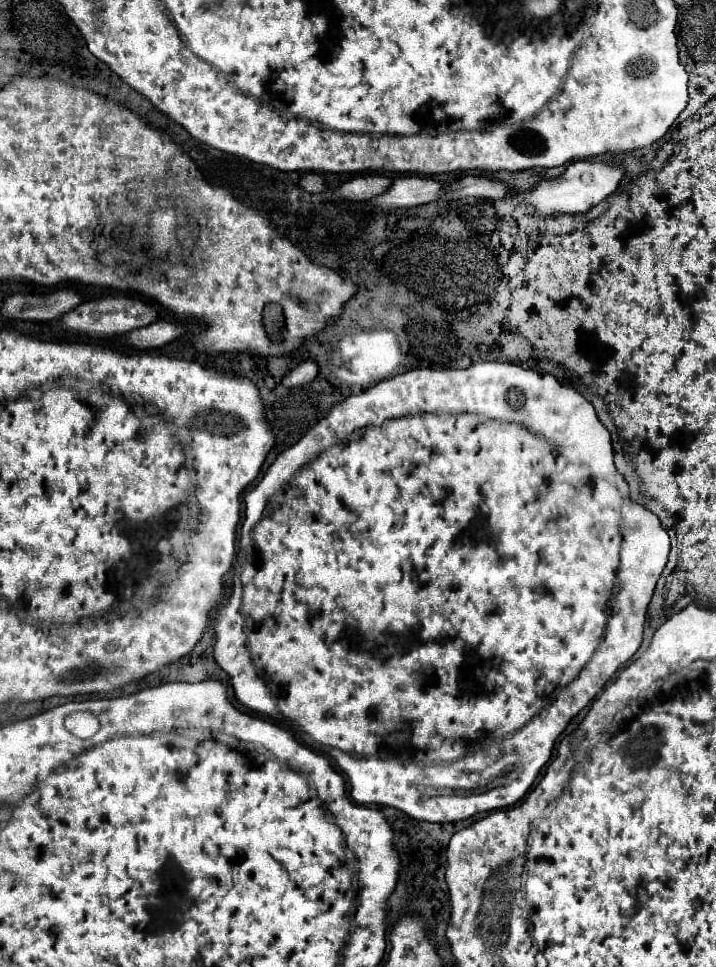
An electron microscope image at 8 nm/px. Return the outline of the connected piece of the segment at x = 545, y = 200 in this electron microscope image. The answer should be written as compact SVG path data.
M576 161L560 177L540 181L528 195L526 203L536 207L542 215L552 213L584 213L602 199L606 199L622 181L624 167L622 163L612 161Z

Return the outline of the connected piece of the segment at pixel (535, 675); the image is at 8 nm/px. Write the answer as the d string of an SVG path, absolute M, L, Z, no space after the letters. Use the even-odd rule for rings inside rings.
M512 337L512 347L514 347L514 351L516 351L516 361L485 361L485 362L477 362L472 365L472 367L468 367L468 369L432 369L432 367L417 367L412 369L412 371L406 371L406 373L402 373L402 375L396 375L396 377L392 377L392 379L384 379L384 381L380 381L380 383L376 383L374 387L370 387L370 389L366 389L366 391L362 391L360 395L350 395L348 399L344 399L344 401L340 401L340 403L336 403L336 405L332 405L332 409L328 411L328 415L324 417L324 419L320 419L298 443L294 443L292 447L288 447L286 451L282 451L282 453L278 453L278 457L274 459L274 463L266 469L266 473L264 473L264 477L252 487L252 489L248 489L246 491L246 495L244 495L244 521L242 521L242 527L240 527L240 538L239 538L239 553L236 556L236 562L233 567L232 576L232 589L230 589L230 595L228 595L228 599L224 601L224 603L220 603L218 605L218 609L216 609L216 615L214 615L214 621L212 621L212 627L214 627L214 635L216 635L216 643L214 643L214 659L216 659L216 663L230 675L230 679L232 679L232 687L234 687L234 695L236 695L236 699L246 707L246 709L250 709L250 711L256 711L256 713L260 713L260 715L266 715L266 717L280 717L280 713L286 717L286 719L290 719L290 721L294 721L298 727L302 727L306 733L312 733L312 737L318 741L318 743L322 743L322 745L328 745L326 749L324 749L324 753L328 753L332 759L334 759L334 763L336 763L336 767L340 769L340 771L344 771L346 773L346 777L348 777L348 783L350 783L350 795L352 795L352 799L356 801L356 803L360 803L360 805L386 805L386 807L394 807L394 809L398 809L398 811L402 811L402 813L406 813L408 817L412 817L412 819L416 819L416 821L428 821L428 823L448 823L448 821L460 821L460 819L468 819L468 817L472 817L472 815L478 815L478 813L488 813L488 811L496 811L496 809L504 809L504 807L512 807L514 803L518 803L526 793L528 793L528 789L532 787L532 783L534 783L534 779L538 777L538 773L540 773L540 769L548 763L548 759L552 757L552 749L554 749L554 741L558 739L558 735L566 729L566 725L570 723L570 719L572 717L576 717L602 689L604 689L604 685L614 677L614 673L638 651L638 647L640 647L640 643L642 643L642 631L644 631L644 621L646 621L646 609L648 609L648 603L650 603L650 599L652 599L652 593L654 593L654 587L656 587L656 581L658 581L658 577L660 577L660 573L662 573L662 569L666 567L666 563L668 563L668 553L670 553L670 537L668 537L668 533L666 533L666 529L664 529L664 525L660 523L660 519L652 513L652 511L648 511L646 507L642 507L642 505L638 505L638 503L634 503L634 501L630 501L630 499L626 499L626 503L622 505L622 497L620 497L620 493L622 495L628 495L628 483L624 481L624 477L616 471L616 467L614 467L614 459L612 459L612 443L610 443L610 433L608 433L608 429L600 423L600 419L598 419L598 415L596 415L596 411L594 411L594 407L592 407L592 403L590 401L586 401L576 389L572 389L570 385L564 385L564 383L560 383L555 376L559 379L569 381L569 378L566 374L565 369L558 365L558 363L554 363L554 361L550 361L550 359L542 359L540 363L536 363L536 367L534 369L528 369L530 367L530 361L536 361L534 359L534 355L532 355L532 347L526 347L526 345L518 345L516 347L516 343L514 343L514 337ZM610 475L614 475L614 479L616 479L616 485L614 483L608 483L606 479L610 479ZM292 477L292 483L290 483L290 487L292 489L288 489L286 491L286 499L282 501L282 505L278 505L278 507L270 507L268 511L266 511L266 505L268 505L268 499L278 491L278 489L282 489L286 483L288 483L288 479ZM446 499L448 501L452 501L454 505L452 507L446 507ZM494 511L498 511L502 517L498 517L498 533L496 533L496 529L492 529L492 519L490 519L490 515L494 513ZM292 601L304 601L306 605L304 605L304 613L302 613L302 609L298 609L296 605L292 605ZM508 733L514 733L510 739L506 739L506 741L502 741L502 743L494 743L490 749L486 749L486 751L482 751L482 753L478 753L478 755L474 755L474 757L466 757L470 751L474 751L474 747L476 745L480 745L480 743L484 743L484 741L494 741L494 739L502 739L502 737L506 737ZM374 755L378 755L378 757L394 757L394 759L398 759L398 761L412 761L412 763L424 763L424 765L430 765L430 767L420 767L418 765L418 771L420 771L420 775L424 777L424 785L428 785L430 789L438 789L438 797L426 797L426 799L422 799L422 795L420 795L420 791L418 791L418 787L414 785L414 781L412 781L412 777L410 777L410 771L408 771L408 767L404 767L404 765L400 765L400 763L396 763L396 761L386 761L386 759L364 759L364 757L374 757ZM504 765L506 767L510 767L512 765L512 769L510 769L510 783L508 785L504 785Z

